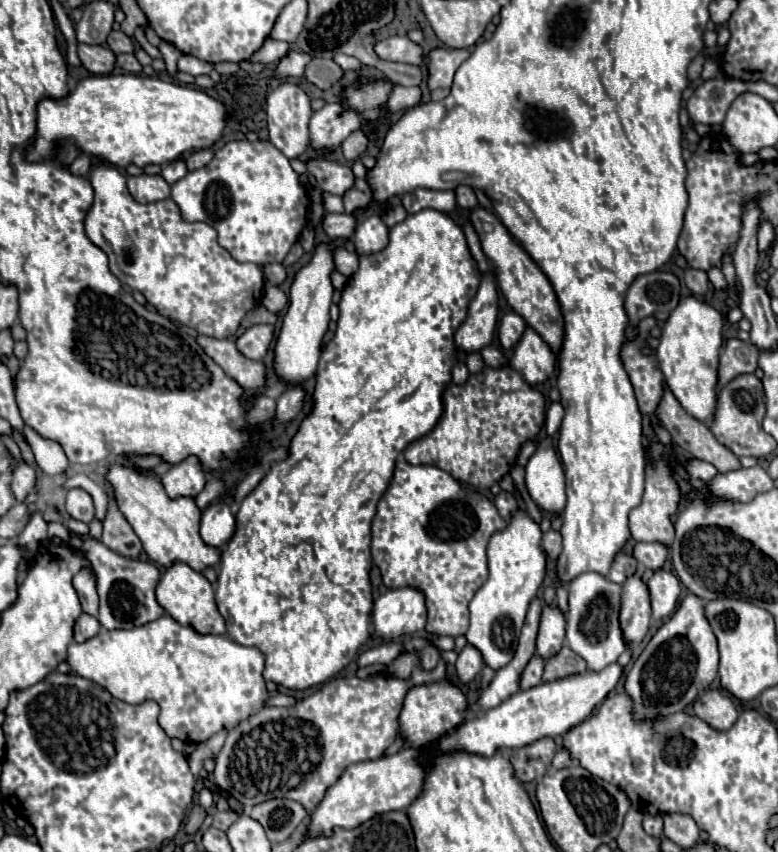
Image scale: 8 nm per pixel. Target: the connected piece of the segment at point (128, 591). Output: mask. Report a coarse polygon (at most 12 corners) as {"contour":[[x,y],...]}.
{"contour":[[95,539],[91,563],[105,629],[131,629],[165,613],[161,573]]}

